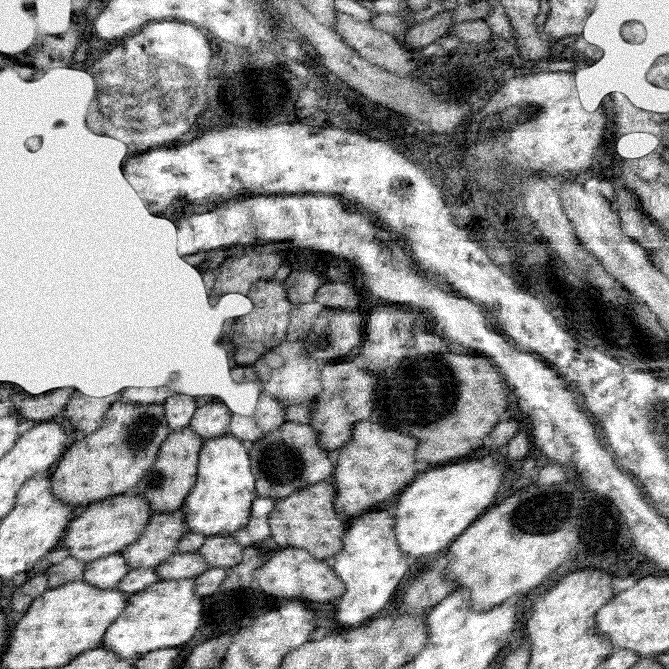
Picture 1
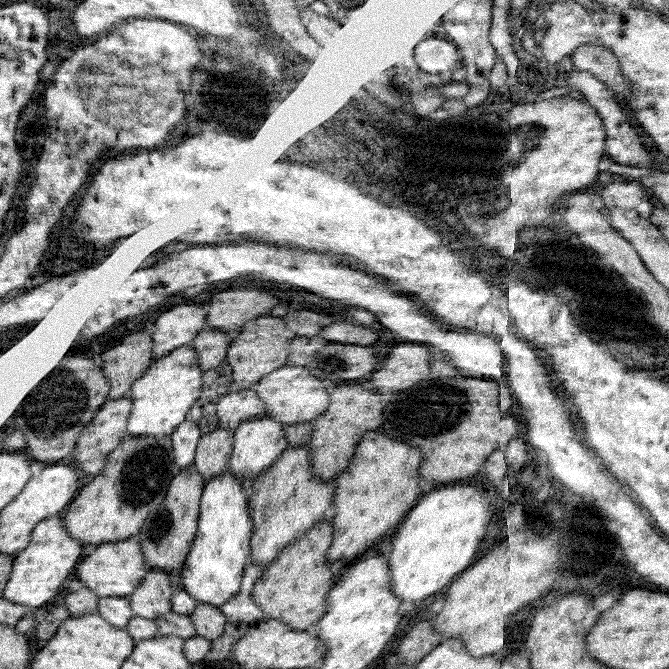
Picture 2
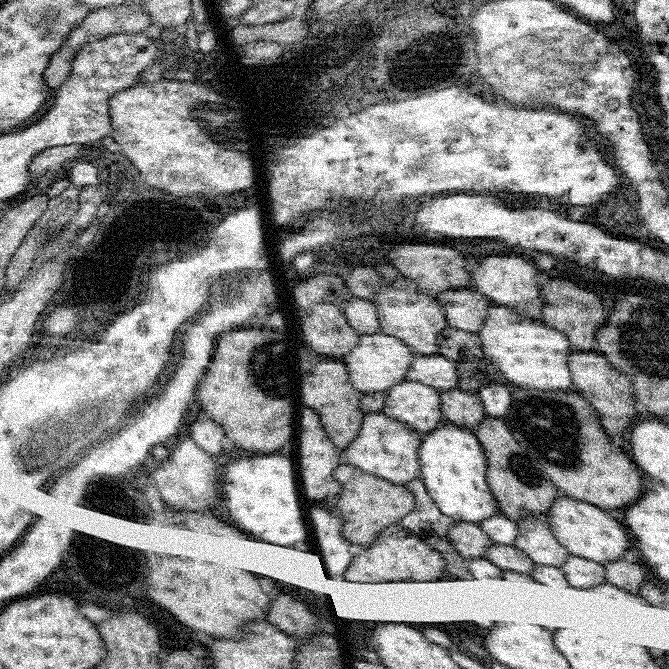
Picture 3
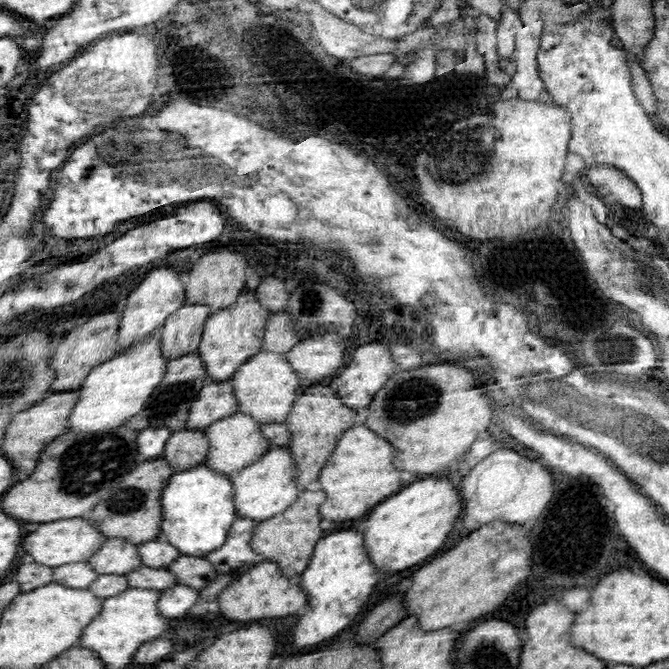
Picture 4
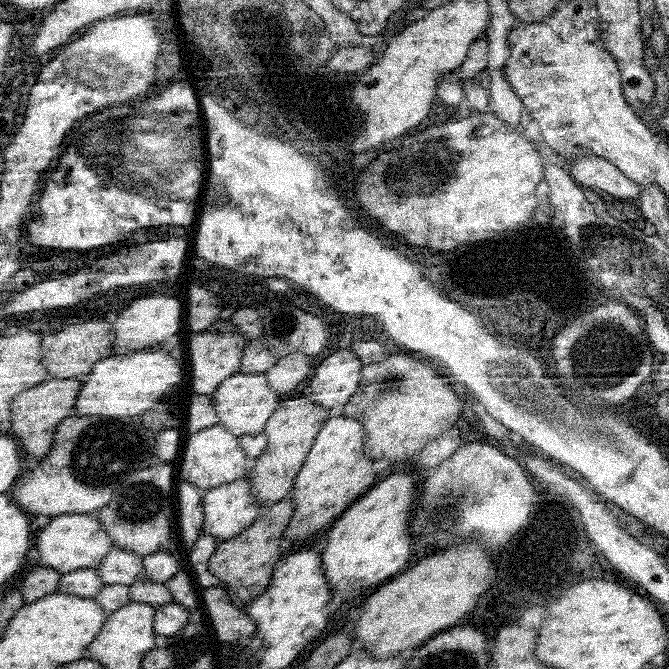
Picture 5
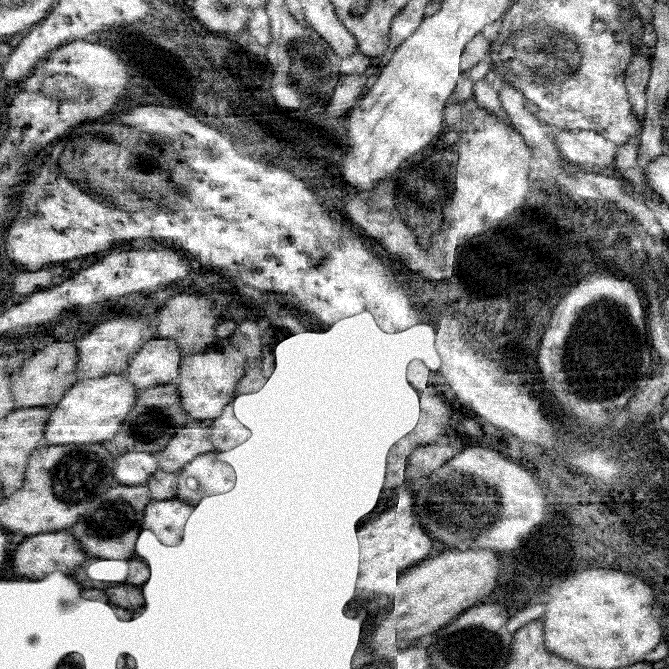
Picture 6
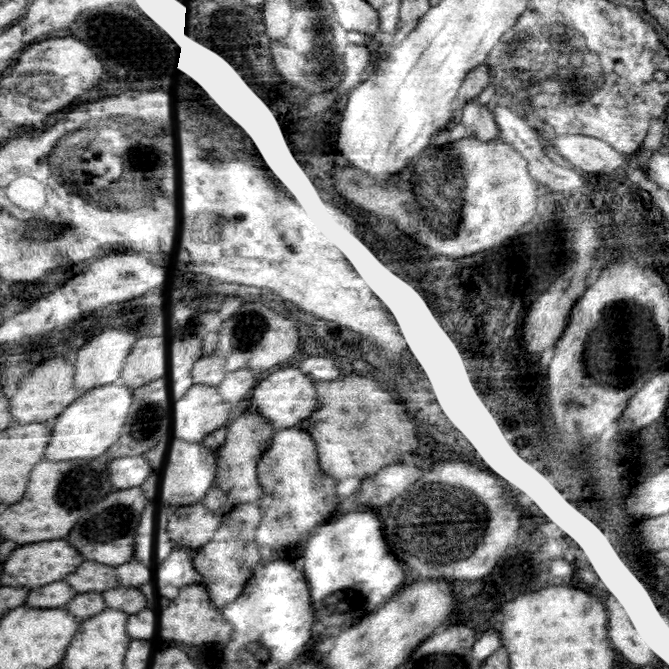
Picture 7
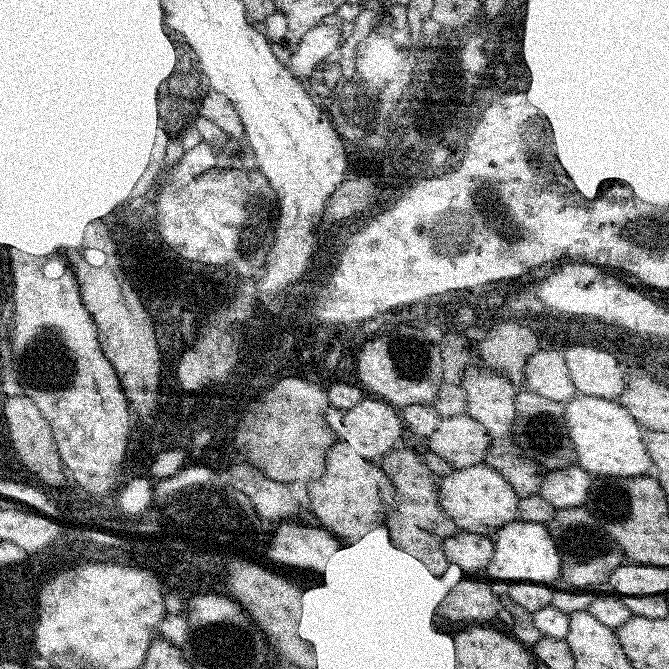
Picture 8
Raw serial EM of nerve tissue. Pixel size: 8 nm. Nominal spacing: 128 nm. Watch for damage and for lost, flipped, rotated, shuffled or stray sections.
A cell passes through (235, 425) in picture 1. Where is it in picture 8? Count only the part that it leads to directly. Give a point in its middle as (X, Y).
(476, 500)

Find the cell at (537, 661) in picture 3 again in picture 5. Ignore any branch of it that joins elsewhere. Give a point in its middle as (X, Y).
(129, 634)

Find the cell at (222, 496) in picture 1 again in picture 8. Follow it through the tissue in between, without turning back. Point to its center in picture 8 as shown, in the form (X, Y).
(524, 561)

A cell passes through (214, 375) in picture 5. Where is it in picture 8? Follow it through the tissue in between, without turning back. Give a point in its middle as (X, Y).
(490, 397)

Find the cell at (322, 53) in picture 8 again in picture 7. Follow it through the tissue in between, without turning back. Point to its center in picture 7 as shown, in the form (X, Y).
(358, 14)

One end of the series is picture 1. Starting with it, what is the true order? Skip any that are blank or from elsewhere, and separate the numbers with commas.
1, 2, 3, 4, 5, 6, 7, 8

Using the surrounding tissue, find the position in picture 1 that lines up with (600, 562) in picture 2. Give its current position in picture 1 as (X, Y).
(597, 549)

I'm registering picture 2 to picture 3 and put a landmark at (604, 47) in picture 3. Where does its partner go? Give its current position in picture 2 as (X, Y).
(63, 66)

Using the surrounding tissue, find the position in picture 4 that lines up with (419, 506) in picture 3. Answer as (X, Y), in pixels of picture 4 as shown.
(250, 538)

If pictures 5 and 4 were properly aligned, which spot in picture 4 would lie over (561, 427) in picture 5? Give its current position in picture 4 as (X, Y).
(580, 415)

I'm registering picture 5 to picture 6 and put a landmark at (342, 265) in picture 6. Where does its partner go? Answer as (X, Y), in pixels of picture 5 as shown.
(329, 250)

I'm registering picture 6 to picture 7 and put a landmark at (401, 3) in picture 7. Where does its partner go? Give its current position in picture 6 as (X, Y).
(387, 23)

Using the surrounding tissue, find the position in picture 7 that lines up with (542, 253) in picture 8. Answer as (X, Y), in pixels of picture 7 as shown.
(140, 247)

